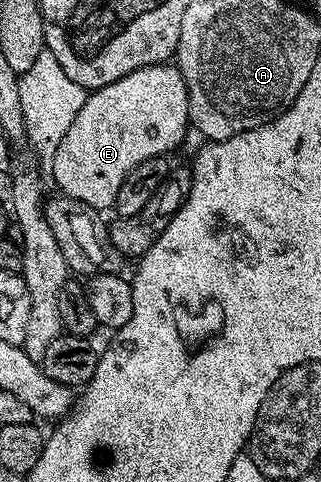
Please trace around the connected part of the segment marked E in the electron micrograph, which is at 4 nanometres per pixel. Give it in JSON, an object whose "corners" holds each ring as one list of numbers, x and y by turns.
{"corners":[[161,64,158,66,138,68,134,72,122,76,122,80,114,80,114,84,106,84,102,88,98,88,89,93,88,98,82,104,82,109,78,112,78,116,74,116,74,124,70,124,66,136,62,136,62,144,58,144,58,152,50,160,52,178,56,181,57,188,60,189,57,191,59,191,63,197,78,200,83,206,89,207,96,212,104,212,100,210,106,209,107,206,108,209,115,207,118,188,122,188,122,180,126,180,126,176,130,176,130,172,134,172,134,168,138,168,138,164,142,164,142,160,171,155,171,150,183,140,184,133,189,133,189,130,188,93,186,92,186,84,182,80,182,72,180,69,174,64]]}

